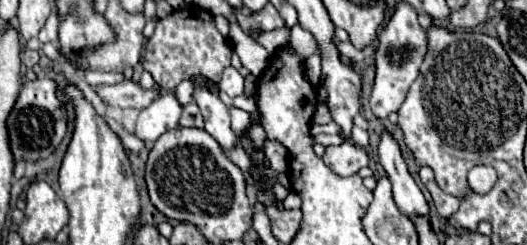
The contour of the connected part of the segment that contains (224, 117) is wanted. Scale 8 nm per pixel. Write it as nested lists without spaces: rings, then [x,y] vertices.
[[[197,88],[193,98],[205,118],[205,130],[221,144],[223,150],[233,150],[237,146],[237,136],[231,130],[229,108],[219,100],[217,94],[203,88]]]

